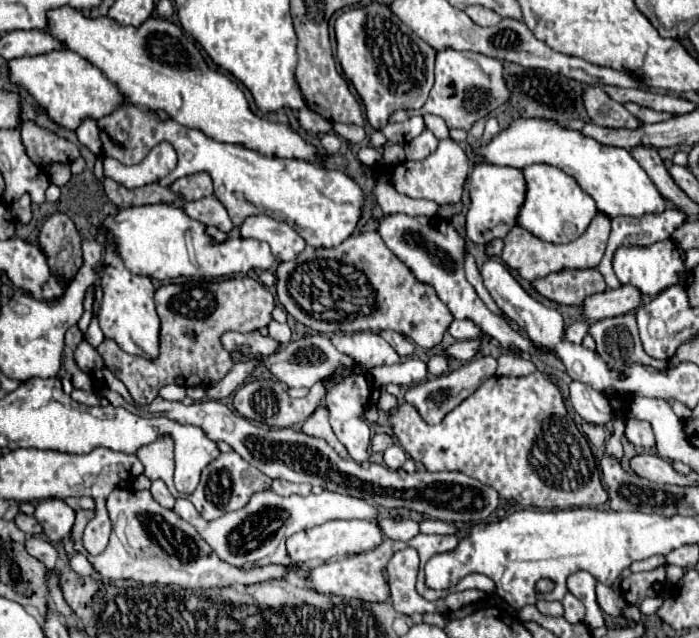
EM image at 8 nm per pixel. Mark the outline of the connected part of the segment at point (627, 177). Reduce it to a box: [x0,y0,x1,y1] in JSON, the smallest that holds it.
[477,119,669,217]

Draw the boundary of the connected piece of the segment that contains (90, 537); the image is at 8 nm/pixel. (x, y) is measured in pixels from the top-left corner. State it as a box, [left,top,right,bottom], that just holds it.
[83,509,111,555]

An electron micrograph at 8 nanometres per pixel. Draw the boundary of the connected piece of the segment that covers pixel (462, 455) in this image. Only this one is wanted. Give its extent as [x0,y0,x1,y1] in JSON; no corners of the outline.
[389,371,607,509]

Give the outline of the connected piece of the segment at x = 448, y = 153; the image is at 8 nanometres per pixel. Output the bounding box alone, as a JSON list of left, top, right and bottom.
[393,139,469,203]

